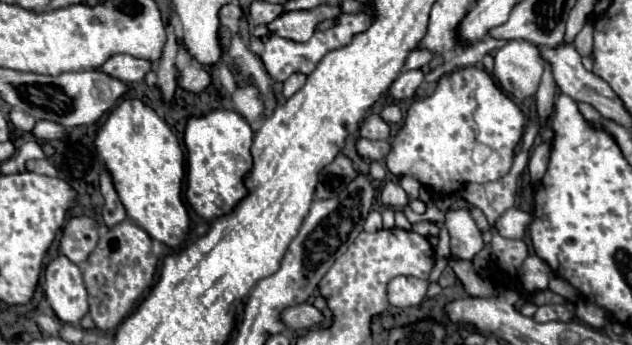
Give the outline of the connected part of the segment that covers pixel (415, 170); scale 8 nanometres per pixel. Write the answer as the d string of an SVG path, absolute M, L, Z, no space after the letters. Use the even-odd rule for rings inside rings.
M464 67L464 69L458 69L458 71L450 73L450 75L444 75L444 77L438 81L438 87L436 87L436 91L434 91L430 97L418 99L418 101L414 101L414 103L408 107L408 115L406 115L406 119L404 119L404 123L402 123L398 135L396 135L394 141L392 141L392 149L390 149L388 157L386 157L386 165L388 165L388 169L390 169L394 175L412 175L412 177L416 177L420 183L432 187L436 193L450 195L450 193L460 191L460 187L462 187L464 183L470 183L470 181L474 181L474 183L488 183L488 181L496 181L496 179L504 177L504 175L510 171L510 167L512 167L514 149L516 149L516 145L520 143L522 133L524 133L524 115L522 115L522 111L518 109L518 105L494 83L494 79L492 79L482 67ZM476 143L482 143L482 145L486 145L486 147L490 149L490 155L488 155L482 163L476 163L476 161L472 159Z

